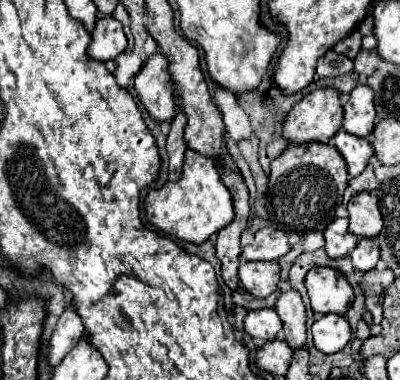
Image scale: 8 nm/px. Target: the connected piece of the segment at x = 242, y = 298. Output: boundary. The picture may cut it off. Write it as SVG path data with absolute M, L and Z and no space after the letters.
M236 288L236 290L232 292L232 302L234 302L236 306L246 308L246 310L258 310L258 308L270 308L270 306L274 306L276 296L270 294L268 298L254 298L254 296L250 296L244 288Z

